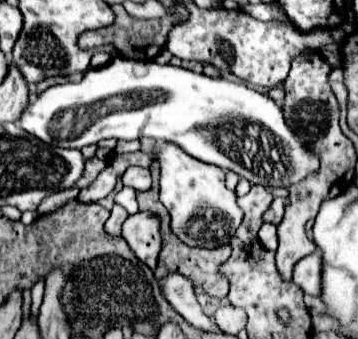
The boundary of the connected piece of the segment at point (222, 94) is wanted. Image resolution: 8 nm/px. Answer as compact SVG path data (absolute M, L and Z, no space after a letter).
M115 55L109 65L85 71L81 81L49 87L37 97L35 103L27 105L19 123L33 137L49 145L71 149L81 149L109 137L151 137L155 141L169 141L203 163L233 171L239 177L245 177L251 185L263 187L289 187L317 173L319 169L319 155L295 135L283 117L283 109L269 95L255 91L245 83L233 83L223 77L211 79L203 73L195 73L183 67L123 59L121 55Z

